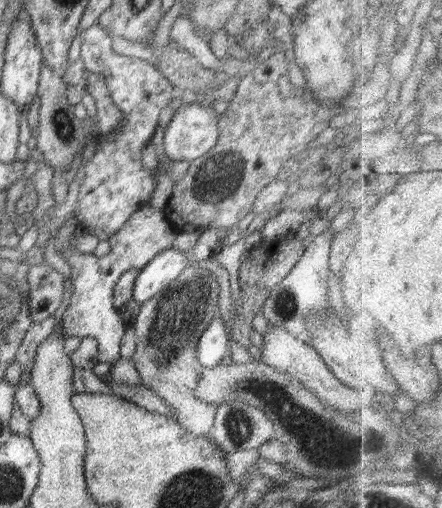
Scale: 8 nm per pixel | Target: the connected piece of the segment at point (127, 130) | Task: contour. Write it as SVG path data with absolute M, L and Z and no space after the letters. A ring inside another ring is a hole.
M99 23L81 30L74 37L72 54L83 60L85 69L106 77L110 95L122 113L122 120L113 131L116 137L105 143L98 142L94 155L82 163L84 179L80 181L78 217L75 216L80 228L87 234L99 229L107 237L116 234L151 199L156 187L156 172L145 168L140 160L134 160L131 155L134 151L141 151L150 142L150 137L159 126L160 111L178 91L175 84L166 79L160 70L156 70L153 64L114 52L110 35L106 35L106 29Z

